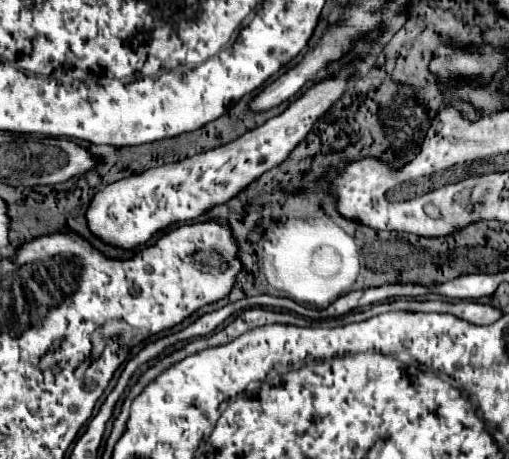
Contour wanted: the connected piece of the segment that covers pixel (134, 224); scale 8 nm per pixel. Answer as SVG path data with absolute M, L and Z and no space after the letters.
M345 69L333 79L315 83L281 115L269 119L265 125L253 131L247 131L229 145L199 153L179 163L147 169L139 175L107 185L93 197L87 209L89 229L113 247L133 249L147 243L151 235L163 227L179 221L191 223L213 205L233 199L237 193L241 193L241 189L245 189L245 185L249 185L249 181L257 179L261 173L273 169L273 165L279 165L285 161L285 157L289 157L301 137L311 131L313 123L323 117L323 113L337 103L339 97L343 97L349 75L351 71Z

